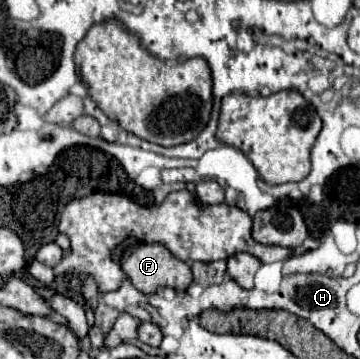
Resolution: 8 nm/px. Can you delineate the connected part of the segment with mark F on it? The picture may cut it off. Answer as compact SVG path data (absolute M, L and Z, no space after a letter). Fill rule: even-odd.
M135 245L121 257L121 269L141 293L155 293L157 287L185 291L193 277L185 261L175 259L163 245Z

